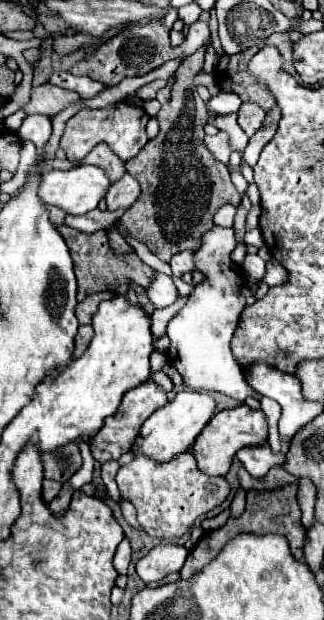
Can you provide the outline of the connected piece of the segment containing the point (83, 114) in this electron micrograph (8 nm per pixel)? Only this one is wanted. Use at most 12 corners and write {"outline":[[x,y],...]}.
{"outline":[[127,101],[81,109],[61,149],[81,161],[107,143],[123,161],[147,143],[149,115]]}

